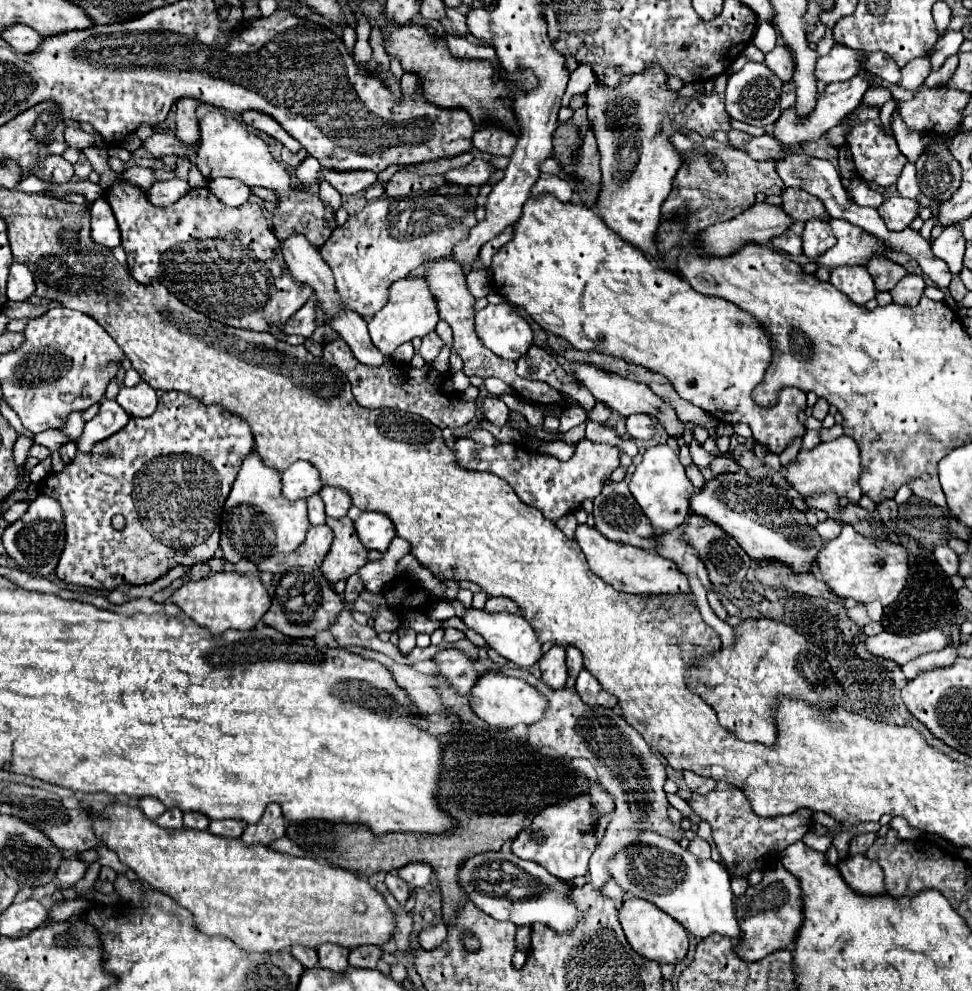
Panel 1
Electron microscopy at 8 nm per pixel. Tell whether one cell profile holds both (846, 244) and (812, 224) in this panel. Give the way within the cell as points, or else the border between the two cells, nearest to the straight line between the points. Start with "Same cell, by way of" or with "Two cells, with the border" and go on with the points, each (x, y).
Two cells, with the border (816, 260), (816, 258), (820, 258), (821, 255), (824, 255), (836, 245), (836, 234), (834, 234), (830, 222)

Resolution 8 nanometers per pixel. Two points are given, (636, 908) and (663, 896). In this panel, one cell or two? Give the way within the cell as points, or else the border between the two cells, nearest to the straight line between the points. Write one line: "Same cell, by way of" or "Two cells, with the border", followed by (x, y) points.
Two cells, with the border (635, 897), (644, 899), (659, 907), (661, 911), (664, 911), (667, 915), (673, 917), (677, 923), (680, 923), (688, 931), (688, 934)

